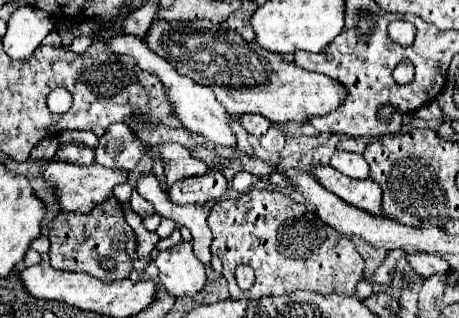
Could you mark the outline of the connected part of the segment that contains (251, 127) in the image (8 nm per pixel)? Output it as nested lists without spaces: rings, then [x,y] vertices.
[[[243,115],[243,117],[239,117],[239,121],[241,121],[241,125],[243,125],[243,129],[245,129],[247,133],[257,135],[257,137],[265,135],[267,129],[271,127],[271,121],[267,121],[267,119],[261,117],[261,115]]]

